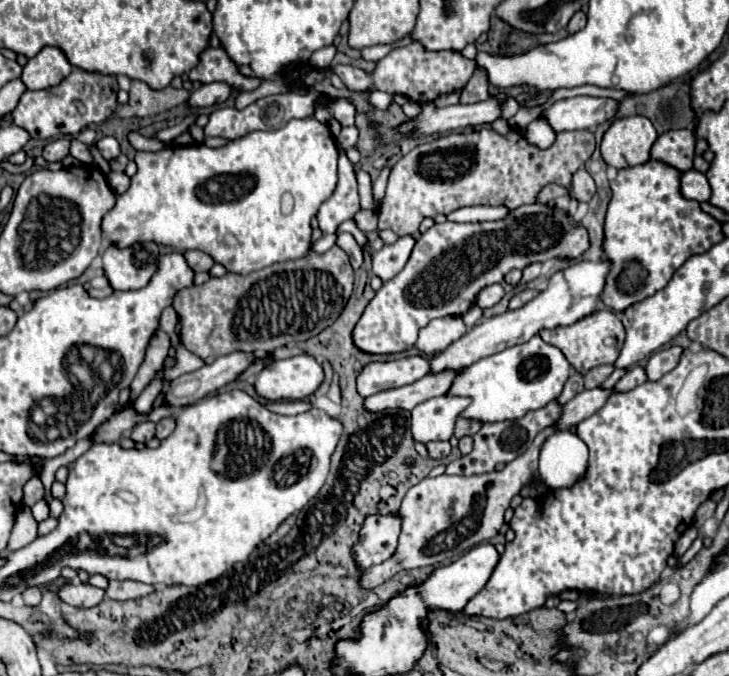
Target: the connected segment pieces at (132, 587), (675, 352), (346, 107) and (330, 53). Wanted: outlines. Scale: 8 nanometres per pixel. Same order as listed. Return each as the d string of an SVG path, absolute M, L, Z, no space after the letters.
M111 580L105 596L111 600L129 600L129 598L143 598L155 590L153 584L141 584L133 580Z
M669 346L669 348L657 350L655 354L651 354L651 358L645 364L647 378L649 380L659 380L663 374L667 374L669 370L673 370L679 364L681 354L683 354L681 346Z
M337 100L331 104L331 114L341 126L353 126L355 122L355 108L347 100Z
M334 45L321 48L311 55L309 64L318 69L325 69L331 65L336 52L337 48Z

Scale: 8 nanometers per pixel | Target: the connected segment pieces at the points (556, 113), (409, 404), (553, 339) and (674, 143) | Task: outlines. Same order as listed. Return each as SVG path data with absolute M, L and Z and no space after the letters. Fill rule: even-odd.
M577 96L553 102L539 114L539 118L547 120L555 132L593 130L597 124L613 118L617 108L619 104L615 100Z
M445 370L445 372L437 372L437 374L431 372L413 384L373 394L373 396L365 398L365 408L371 412L379 412L385 408L413 410L417 404L421 404L429 398L447 394L459 372L463 372L463 370Z
M599 308L593 316L585 316L585 320L579 320L571 326L561 326L561 328L553 328L553 330L541 330L539 336L547 342L557 346L567 362L581 374L585 374L587 370L601 366L601 364L613 364L619 356L621 344L625 340L625 328L621 324L621 320L617 318L617 314L613 314L607 308Z
M669 130L661 134L651 148L653 160L669 164L681 172L693 168L693 156L695 156L693 130Z

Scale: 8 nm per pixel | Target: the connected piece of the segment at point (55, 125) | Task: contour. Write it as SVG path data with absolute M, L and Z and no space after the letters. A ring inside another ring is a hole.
M75 68L61 84L47 88L47 90L25 90L23 96L19 98L17 108L11 112L13 124L25 128L31 138L55 138L59 134L79 134L83 128L87 128L89 124L101 124L105 122L117 108L117 80L113 76L107 74L97 74L97 72L85 72Z

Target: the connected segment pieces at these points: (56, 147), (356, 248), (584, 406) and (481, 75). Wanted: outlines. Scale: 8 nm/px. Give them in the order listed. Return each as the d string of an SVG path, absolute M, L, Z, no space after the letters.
M67 138L53 140L43 148L43 158L47 162L61 162L67 154L69 154L69 140Z
M341 232L339 238L337 238L337 246L343 248L349 258L351 258L351 266L357 270L363 262L363 252L361 252L361 246L355 242L355 238L349 234L349 232Z
M591 388L591 390L583 390L581 394L577 394L573 400L569 400L569 404L563 406L563 414L561 418L555 422L555 426L559 430L569 430L571 426L577 426L581 420L589 418L591 414L595 414L605 400L613 394L615 390L605 390L605 388Z
M477 68L473 72L473 78L469 80L469 84L461 90L459 104L475 104L475 102L481 102L487 98L489 98L489 82L487 82L485 72L481 72L481 68Z

